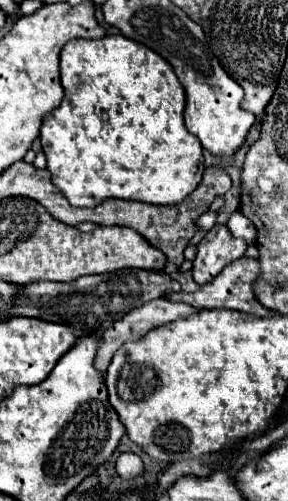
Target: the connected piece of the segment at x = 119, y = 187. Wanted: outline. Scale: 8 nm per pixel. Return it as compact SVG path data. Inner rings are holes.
M123 37L73 39L61 51L63 103L45 115L41 145L47 155L51 183L75 207L95 207L107 197L129 199L151 205L177 205L201 183L205 171L201 141L183 123L185 91L173 67L149 47Z

